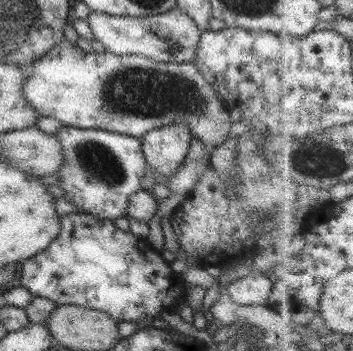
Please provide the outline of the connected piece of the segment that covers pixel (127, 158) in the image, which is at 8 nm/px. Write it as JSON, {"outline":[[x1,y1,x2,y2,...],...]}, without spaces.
{"outline":[[61,125,55,134,62,146,62,163,54,176,64,192,63,198,99,219,114,220,125,216,126,202,141,189,140,178,147,170,141,150,142,137,66,125]]}

